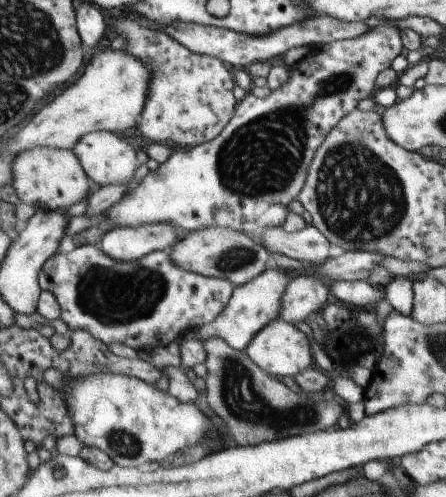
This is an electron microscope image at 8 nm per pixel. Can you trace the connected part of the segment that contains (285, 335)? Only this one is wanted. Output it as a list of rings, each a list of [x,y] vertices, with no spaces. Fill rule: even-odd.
[[[282,319],[271,321],[263,327],[252,338],[245,351],[260,369],[274,377],[295,377],[301,371],[315,366],[308,335]]]

